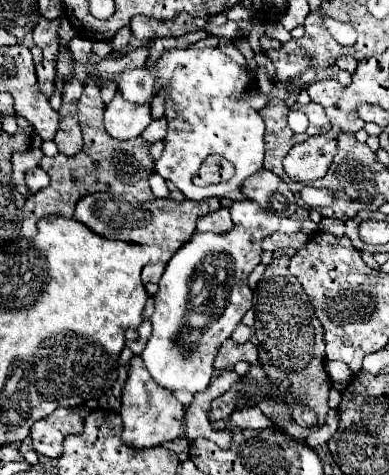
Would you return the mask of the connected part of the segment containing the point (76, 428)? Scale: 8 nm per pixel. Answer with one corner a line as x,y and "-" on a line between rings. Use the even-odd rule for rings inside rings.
58,407
52,415
36,421
32,425
32,449
45,456
58,459
63,453
66,435
80,433
82,419
76,409

